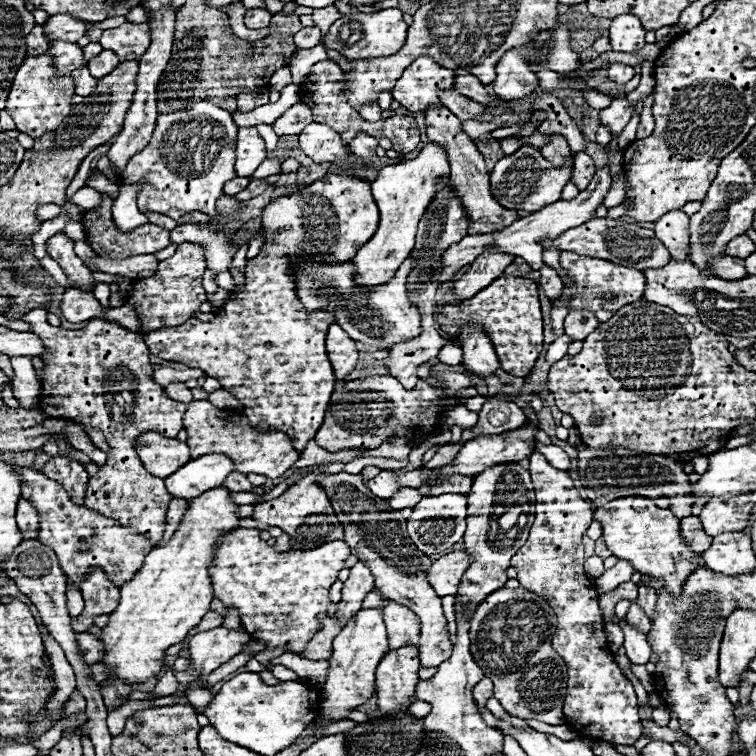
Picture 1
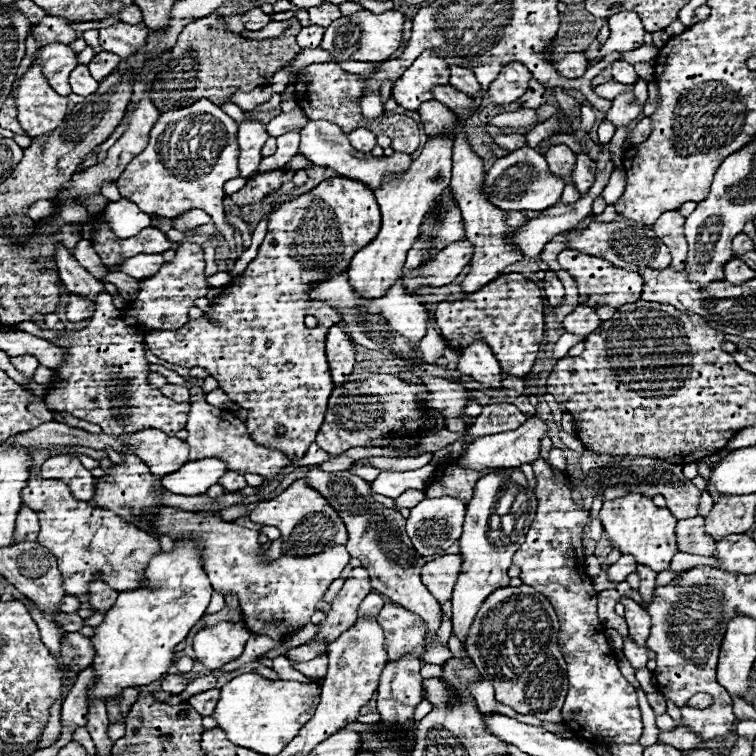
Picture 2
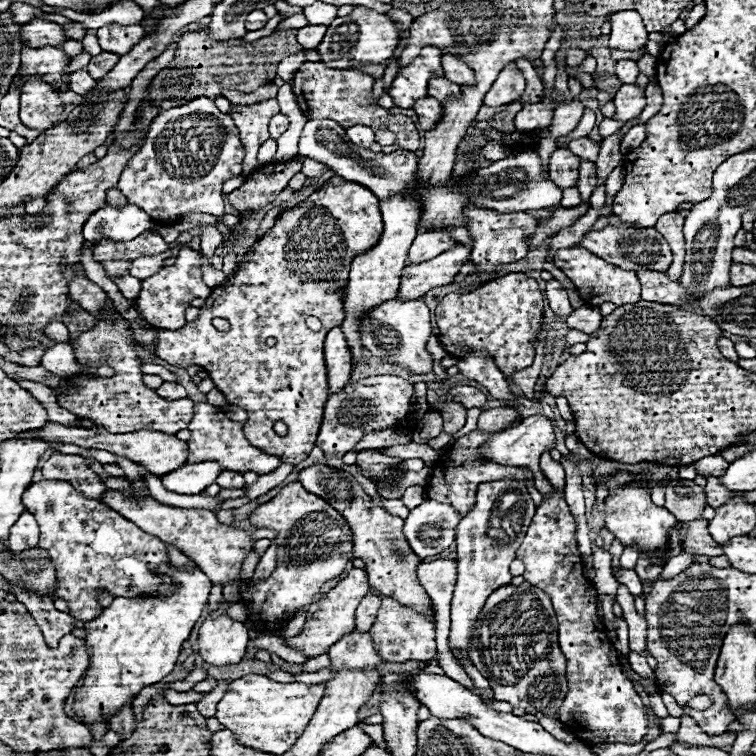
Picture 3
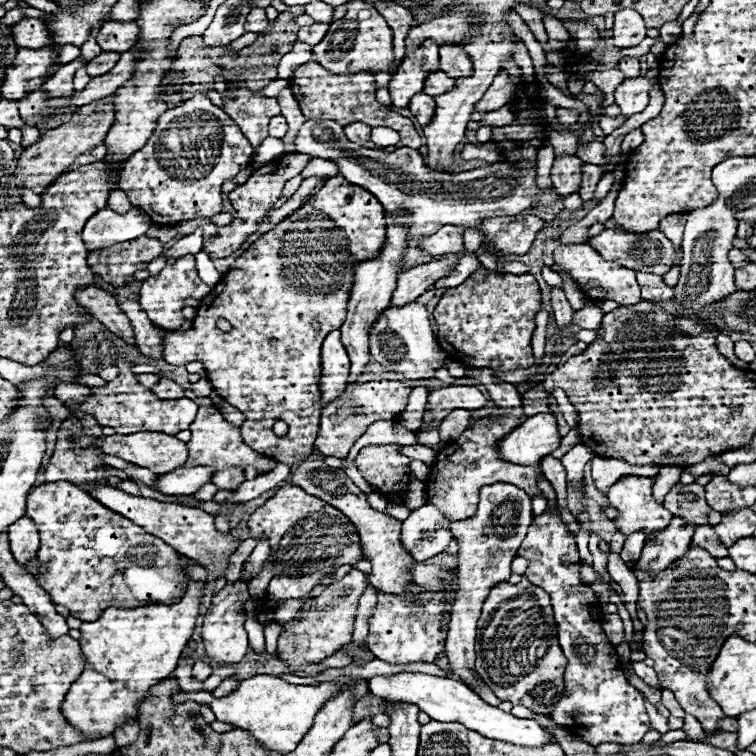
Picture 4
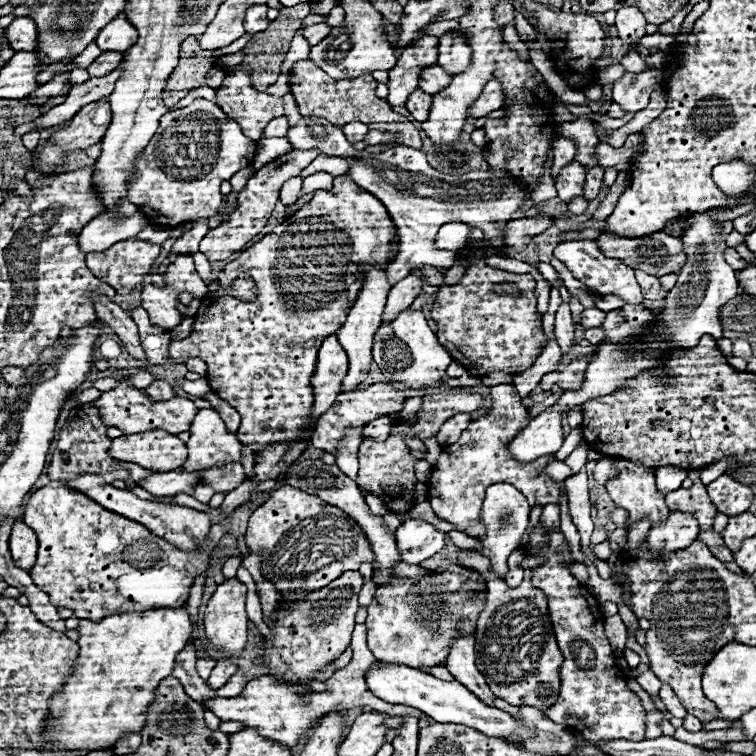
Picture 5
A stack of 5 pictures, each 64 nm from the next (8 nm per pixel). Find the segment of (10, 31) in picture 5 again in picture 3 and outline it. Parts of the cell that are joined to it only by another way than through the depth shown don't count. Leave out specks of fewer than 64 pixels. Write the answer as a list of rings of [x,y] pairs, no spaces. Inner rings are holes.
[[[34,18],[20,26],[20,42],[30,48],[44,48],[48,44],[62,46],[66,42],[64,28],[56,22],[48,22],[42,18]]]

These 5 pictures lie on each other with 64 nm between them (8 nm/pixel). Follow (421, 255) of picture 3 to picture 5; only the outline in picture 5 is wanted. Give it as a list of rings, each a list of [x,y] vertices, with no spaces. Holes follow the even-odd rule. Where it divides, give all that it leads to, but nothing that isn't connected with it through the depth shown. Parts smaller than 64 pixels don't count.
[[[452,222],[452,224],[444,224],[440,228],[440,232],[436,234],[436,246],[440,250],[452,250],[452,252],[460,252],[466,246],[468,240],[468,232],[472,228],[468,228],[468,224],[460,224],[460,222]]]

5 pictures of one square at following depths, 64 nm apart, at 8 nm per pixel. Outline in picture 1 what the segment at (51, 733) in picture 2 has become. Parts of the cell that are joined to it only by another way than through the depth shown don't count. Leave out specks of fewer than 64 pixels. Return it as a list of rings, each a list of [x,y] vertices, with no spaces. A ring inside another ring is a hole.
[[[40,624],[40,632],[42,632],[42,640],[44,640],[44,646],[46,646],[46,654],[50,656],[50,662],[52,662],[52,670],[54,670],[54,678],[56,678],[56,692],[54,696],[49,700],[46,705],[49,714],[52,716],[52,720],[56,722],[56,714],[60,712],[62,704],[68,700],[68,696],[74,692],[76,688],[76,676],[72,672],[72,666],[68,664],[60,644],[56,644],[56,640],[52,640],[52,636],[48,634],[46,626]]]

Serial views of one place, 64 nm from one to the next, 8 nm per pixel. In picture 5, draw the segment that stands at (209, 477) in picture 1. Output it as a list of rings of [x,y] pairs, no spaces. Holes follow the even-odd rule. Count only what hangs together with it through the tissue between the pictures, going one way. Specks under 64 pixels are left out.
[[[152,472],[150,476],[142,478],[138,486],[154,496],[176,496],[180,492],[192,494],[198,482],[198,472]]]

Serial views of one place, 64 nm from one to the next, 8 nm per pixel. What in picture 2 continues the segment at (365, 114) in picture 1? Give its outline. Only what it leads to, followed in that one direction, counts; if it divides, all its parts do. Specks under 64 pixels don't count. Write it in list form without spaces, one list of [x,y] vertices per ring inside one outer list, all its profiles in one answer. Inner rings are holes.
[[[374,92],[362,98],[362,112],[366,112],[368,118],[378,118],[378,114],[384,112],[384,106],[380,102],[380,92]]]

